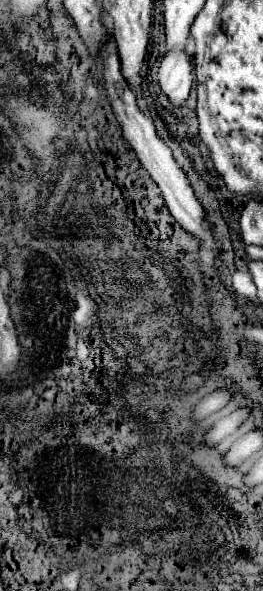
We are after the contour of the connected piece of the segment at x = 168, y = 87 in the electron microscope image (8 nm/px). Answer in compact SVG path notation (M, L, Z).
M182 51L168 53L160 67L158 67L158 81L162 93L168 97L168 101L176 107L180 107L192 87L192 61Z

